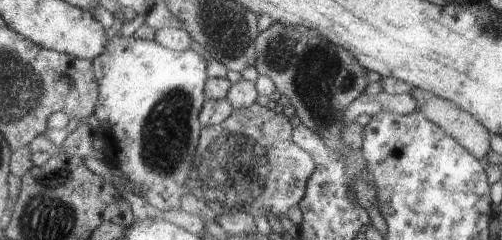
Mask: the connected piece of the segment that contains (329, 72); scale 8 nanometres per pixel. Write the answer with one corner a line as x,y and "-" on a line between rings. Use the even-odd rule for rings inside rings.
274,22
259,34
256,50
259,75
269,76
278,91
290,100
301,123
316,132
329,150
340,154
346,164
346,175
350,180
348,194
352,196
352,202
365,209
374,205
383,215
380,189
363,149
355,149
344,142
344,132
349,125
346,112
367,89
367,70
348,49
333,44
320,31
283,22

